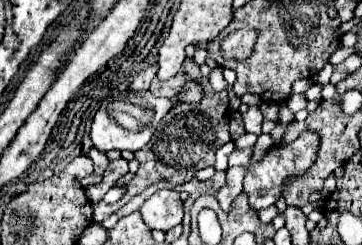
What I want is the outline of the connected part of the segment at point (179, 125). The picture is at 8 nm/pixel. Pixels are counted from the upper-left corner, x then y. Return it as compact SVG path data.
M188 57L185 58L184 64L175 78L163 82L163 80L155 77L149 90L156 97L171 98L181 84L185 84L190 80L195 80L203 86L203 102L199 102L199 104L181 104L181 106L173 108L163 118L163 124L159 124L159 128L157 128L155 136L151 138L151 142L135 154L135 158L139 160L139 170L133 176L133 180L127 184L127 188L129 188L127 200L141 194L147 186L151 186L159 180L169 180L171 184L189 182L195 176L197 170L213 166L217 148L221 148L223 144L227 144L231 140L231 136L229 136L229 98L227 98L227 90L215 92L211 88L211 84L201 76L199 65L189 60Z

